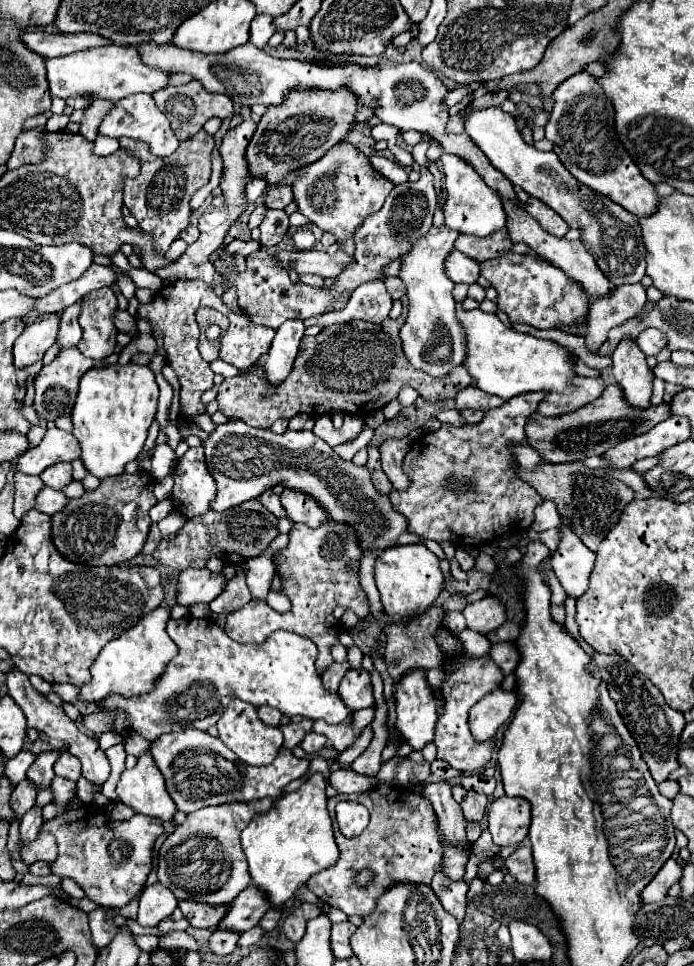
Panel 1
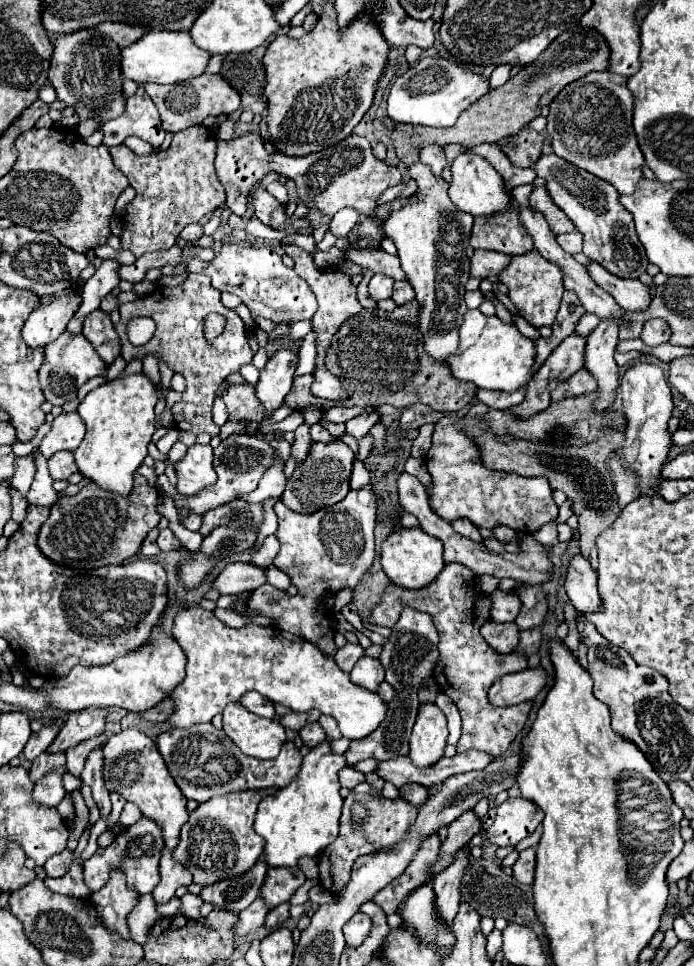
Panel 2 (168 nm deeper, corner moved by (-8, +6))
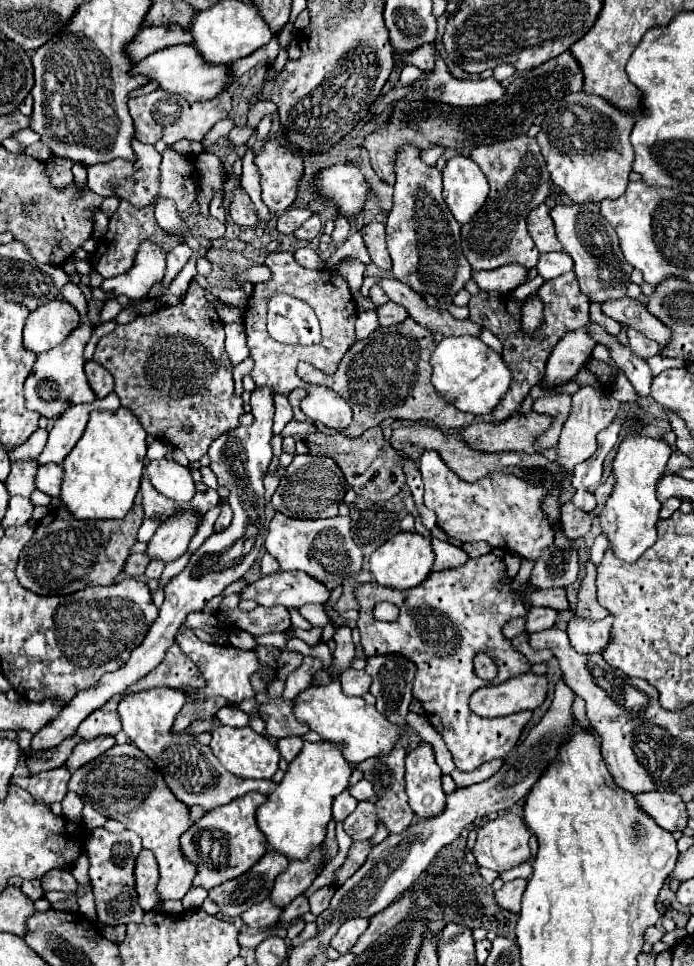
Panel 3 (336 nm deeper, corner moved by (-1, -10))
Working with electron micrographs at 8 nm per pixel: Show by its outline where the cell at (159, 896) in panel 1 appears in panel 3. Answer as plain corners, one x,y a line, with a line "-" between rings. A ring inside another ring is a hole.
116,744
98,756
98,760
90,760
74,772
68,782
68,790
74,790
78,796
84,792
94,810
106,818
122,822
142,838
144,848
154,852
160,868
158,894
162,902
184,898
196,870
184,860
178,838
192,826
192,820
188,818
188,808
170,792
162,774
144,752
132,744

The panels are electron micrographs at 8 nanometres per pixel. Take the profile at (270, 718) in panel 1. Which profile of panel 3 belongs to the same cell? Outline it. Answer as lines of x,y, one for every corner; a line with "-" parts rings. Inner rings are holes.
238,706
220,708
216,712
216,718
220,720
220,724
226,724
226,726
250,726
250,716
242,712

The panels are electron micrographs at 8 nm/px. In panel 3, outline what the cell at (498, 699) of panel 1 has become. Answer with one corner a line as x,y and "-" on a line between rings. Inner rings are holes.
526,672
498,686
486,686
472,694
470,710
484,718
510,716
522,710
536,710
546,700
548,680

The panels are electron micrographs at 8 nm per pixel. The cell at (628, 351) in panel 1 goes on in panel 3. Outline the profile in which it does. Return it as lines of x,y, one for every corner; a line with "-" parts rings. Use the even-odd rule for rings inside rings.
640,416
628,426
624,440
616,450
612,462
614,490
600,514
602,530
608,534
610,546
620,560
636,562
654,542
656,542
656,522
660,512
660,502
656,498
656,482
666,474
666,464
672,454
670,446
664,440
644,436
644,426

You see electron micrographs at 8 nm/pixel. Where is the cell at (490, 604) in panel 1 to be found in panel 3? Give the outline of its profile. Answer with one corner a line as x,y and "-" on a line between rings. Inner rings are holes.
514,618
514,620
510,620
510,622
506,622
504,624
504,628
502,628
502,634
510,640
510,638
514,638
514,636
518,636
518,634
522,634
524,632
524,618

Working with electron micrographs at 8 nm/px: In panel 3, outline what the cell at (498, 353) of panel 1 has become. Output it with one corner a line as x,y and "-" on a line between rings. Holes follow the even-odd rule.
452,336
442,338
442,342
432,352
432,384
436,392
462,412
472,412
476,416
490,414
508,392
512,382
512,372
498,352
486,346
476,336

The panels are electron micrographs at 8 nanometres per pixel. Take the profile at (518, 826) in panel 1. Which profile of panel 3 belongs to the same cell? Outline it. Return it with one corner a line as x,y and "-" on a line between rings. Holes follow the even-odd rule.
502,814
478,830
474,856
478,866
496,872
510,870
530,860
530,830
516,814

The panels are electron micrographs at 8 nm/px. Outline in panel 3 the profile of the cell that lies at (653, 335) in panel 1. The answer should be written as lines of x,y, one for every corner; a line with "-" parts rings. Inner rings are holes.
628,330
628,342
630,342
630,348
632,352
638,356
638,358
650,358
650,356
656,356
660,352
660,346
658,342
646,338
642,332
636,332
636,330

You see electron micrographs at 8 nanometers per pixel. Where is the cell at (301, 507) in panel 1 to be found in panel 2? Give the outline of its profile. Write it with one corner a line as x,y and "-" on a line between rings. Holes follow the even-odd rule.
333,440
331,444
325,442
313,442
309,456
295,466
295,472
291,478
287,478
287,488
283,492
283,502
293,512
317,512
325,506
333,506
341,502
349,492
349,478
351,468
355,462
355,452
345,446
341,440

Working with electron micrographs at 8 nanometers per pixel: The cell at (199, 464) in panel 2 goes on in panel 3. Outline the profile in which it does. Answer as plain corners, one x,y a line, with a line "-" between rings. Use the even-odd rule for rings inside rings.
152,460
146,468
146,476
152,486
174,502
190,502
196,492
196,482
192,478
192,470
176,464
174,460

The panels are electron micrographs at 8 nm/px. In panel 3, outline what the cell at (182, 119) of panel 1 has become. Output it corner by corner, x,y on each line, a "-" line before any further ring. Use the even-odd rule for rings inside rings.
154,90
146,96
130,98
128,108
130,108
130,116
134,120
134,126
138,130
138,140
140,142
156,144
158,140
164,140
168,146
172,146
182,138
200,142
204,138
204,134
218,120
228,118
228,112
230,112
232,104
230,104
230,94
226,90
220,92
212,100
202,100
202,102
194,102
194,104
186,102
182,96
174,96
174,94
168,94
164,90

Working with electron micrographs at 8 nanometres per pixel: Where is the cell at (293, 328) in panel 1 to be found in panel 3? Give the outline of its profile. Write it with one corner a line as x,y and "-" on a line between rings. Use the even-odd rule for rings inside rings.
258,386
252,396
250,396
250,406
252,406
252,416
254,422
250,426
240,426
234,428
232,438
236,440
228,440
228,434
222,434
214,444
210,444
208,448
208,458
210,458
210,468
218,478
218,484
226,484
230,488
230,508
234,512
234,520
232,526
228,526
226,530
222,530
220,534
212,534
192,556
188,566
176,574
166,586
164,586
164,604
160,608
158,618
154,620
154,624
150,626
144,642
134,648
134,652
130,654
130,660
116,672
110,672
106,676
100,678
100,682
88,690
78,692
72,702
62,710
62,714
52,720
48,726
44,726
38,734
34,734
30,750
38,752
38,750
46,750
46,748
54,748
54,744
60,744
66,736
72,736
74,730
78,728
78,724
96,708
104,706
112,696
122,694
128,686
136,684
142,676
150,674
160,660
164,658
166,650
174,644
174,636
178,632
178,628
182,626
186,614
190,612
200,612
208,600
212,600
214,596
218,596
228,584
240,580
248,568
256,562
258,552
264,544
266,538
266,520
264,520
264,476
266,476
266,468
272,460
272,446
270,440
274,436
272,432
272,418
274,418
274,390
270,390
270,386

